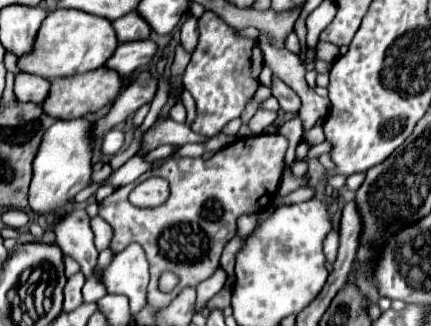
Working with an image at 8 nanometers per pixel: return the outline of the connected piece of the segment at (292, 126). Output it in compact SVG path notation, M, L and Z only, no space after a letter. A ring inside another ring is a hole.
M296 117L290 121L287 121L281 127L279 127L278 132L287 137L289 141L285 161L289 165L289 167L291 167L294 163L296 148L301 141L303 133L303 124L301 119Z

